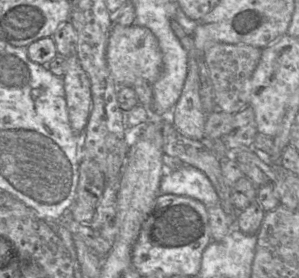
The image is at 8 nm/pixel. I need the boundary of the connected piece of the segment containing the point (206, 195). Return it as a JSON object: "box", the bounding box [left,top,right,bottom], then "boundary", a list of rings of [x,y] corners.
{"box":[161,164,220,208],"boundary":[[[183,164],[179,169],[166,171],[161,179],[161,194],[174,194],[196,199],[206,208],[220,205],[220,199],[209,178],[199,169]]]}

